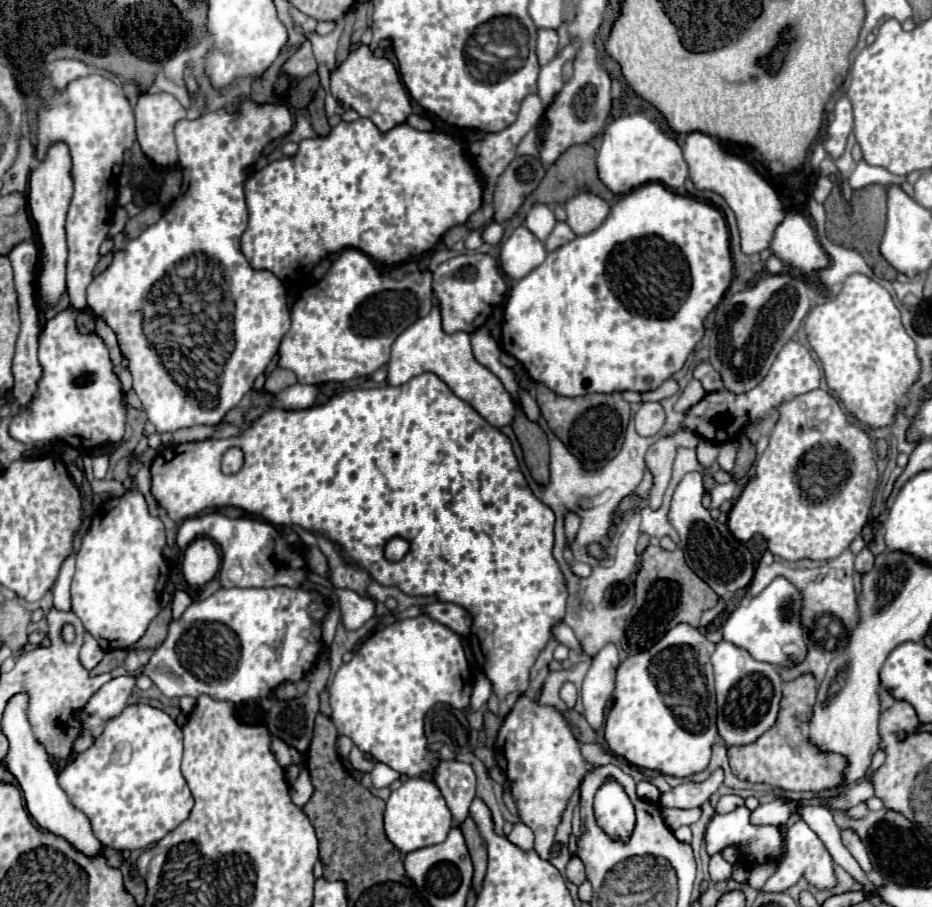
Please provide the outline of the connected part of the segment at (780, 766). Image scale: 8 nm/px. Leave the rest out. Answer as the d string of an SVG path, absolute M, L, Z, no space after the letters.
M802 676L794 682L784 684L780 712L776 724L766 730L758 740L744 746L728 746L728 762L732 774L748 782L764 782L782 790L792 792L818 792L836 790L842 778L842 768L846 760L842 756L822 756L802 734L800 722L810 718L816 696L816 680L812 676Z

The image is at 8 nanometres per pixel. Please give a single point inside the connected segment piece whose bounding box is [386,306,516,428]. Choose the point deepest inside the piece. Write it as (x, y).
(423, 347)

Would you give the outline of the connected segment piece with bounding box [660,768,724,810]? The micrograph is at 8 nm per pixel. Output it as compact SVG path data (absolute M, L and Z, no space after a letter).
M718 768L708 780L696 784L696 782L684 782L666 794L660 796L660 806L662 808L680 808L680 810L690 810L690 808L700 808L704 802L710 800L712 794L718 792L720 784L724 780L724 772Z

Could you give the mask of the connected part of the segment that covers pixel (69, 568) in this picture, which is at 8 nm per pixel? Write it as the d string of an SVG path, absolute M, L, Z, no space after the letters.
M72 552L60 566L60 574L56 580L56 586L52 590L54 594L54 606L58 610L70 610L70 582L76 568L76 554Z

